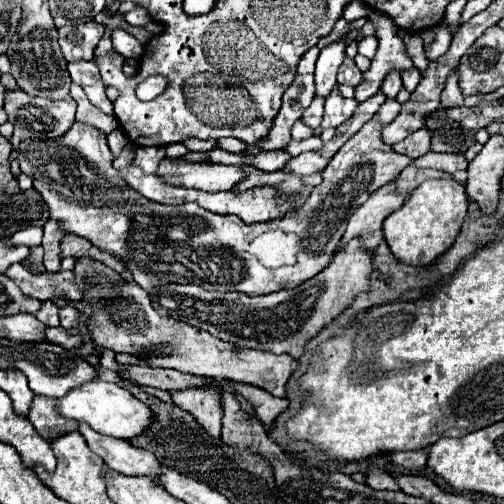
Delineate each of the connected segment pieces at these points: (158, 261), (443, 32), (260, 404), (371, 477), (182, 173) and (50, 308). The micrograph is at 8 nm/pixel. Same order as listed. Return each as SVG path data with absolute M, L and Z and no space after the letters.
M388 99L388 101L380 107L380 111L376 111L376 115L374 115L352 139L348 139L348 143L332 157L332 161L330 161L330 163L326 165L326 169L322 171L322 183L310 193L310 197L306 199L306 203L304 203L302 207L298 207L296 211L286 213L284 217L278 217L278 219L272 219L272 221L266 221L266 223L252 223L252 225L246 225L246 223L244 223L240 217L236 217L236 215L218 215L218 213L206 211L206 209L202 209L198 203L184 203L184 205L178 205L178 207L168 207L168 205L160 205L160 203L154 203L154 201L142 197L140 193L136 193L136 191L124 181L124 177L120 175L120 171L112 167L114 155L112 155L112 151L110 151L110 147L108 147L108 143L106 143L106 135L104 135L100 129L96 129L96 127L92 127L92 125L78 123L78 121L70 127L70 131L68 131L66 135L62 135L62 137L58 137L58 139L26 139L24 143L20 143L20 149L18 149L20 157L18 157L18 161L20 161L22 173L26 173L28 177L32 177L34 189L40 191L40 195L42 195L44 201L48 203L52 219L60 219L60 225L62 225L68 233L80 235L80 237L92 241L96 247L118 255L118 257L126 263L126 269L132 273L134 281L136 281L142 289L148 291L148 289L152 289L152 287L160 287L160 285L166 285L166 283L194 283L194 285L200 285L200 287L204 287L204 289L208 289L208 291L222 291L222 293L224 293L224 291L240 291L240 293L246 293L246 295L268 295L268 293L276 293L276 291L282 291L282 289L294 289L294 287L298 287L300 283L304 283L304 281L308 281L310 277L314 277L316 273L320 273L320 271L330 263L330 259L332 259L332 255L334 255L334 251L336 251L336 247L338 247L338 243L340 243L340 239L342 239L342 235L344 235L344 231L346 231L348 217L368 199L368 195L370 195L372 191L380 189L384 183L388 183L388 181L392 181L394 177L398 177L400 171L410 165L412 161L410 157L404 157L404 155L396 153L390 145L382 145L382 127L388 125L388 123L392 123L398 113L400 113L400 103L398 103L396 99Z
M444 27L434 29L434 39L426 47L426 57L428 59L438 59L442 53L446 53L451 43L451 32Z
M228 381L234 389L234 393L242 395L256 411L258 419L266 425L266 427L272 427L276 417L288 409L290 401L288 399L280 399L280 397L274 397L270 395L268 391L260 389L260 387L254 387L254 385L244 385L244 383L234 383L234 381Z
M372 467L370 471L366 471L364 479L372 489L388 489L388 491L398 491L400 489L400 487L396 487L396 481L386 471L382 471L378 467Z
M168 157L160 161L156 175L168 185L212 193L230 191L246 177L244 169L238 165L190 163L186 159L168 159Z
M42 301L42 307L40 307L40 311L36 313L36 317L38 317L46 327L56 327L56 325L60 325L60 323L58 323L58 307L56 307L54 303L50 303L50 301Z

